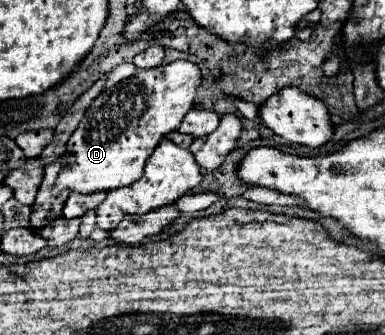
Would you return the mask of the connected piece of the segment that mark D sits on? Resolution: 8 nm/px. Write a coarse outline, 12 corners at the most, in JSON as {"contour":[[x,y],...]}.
{"contour":[[191,61],[103,91],[53,195],[127,187],[191,111]]}

